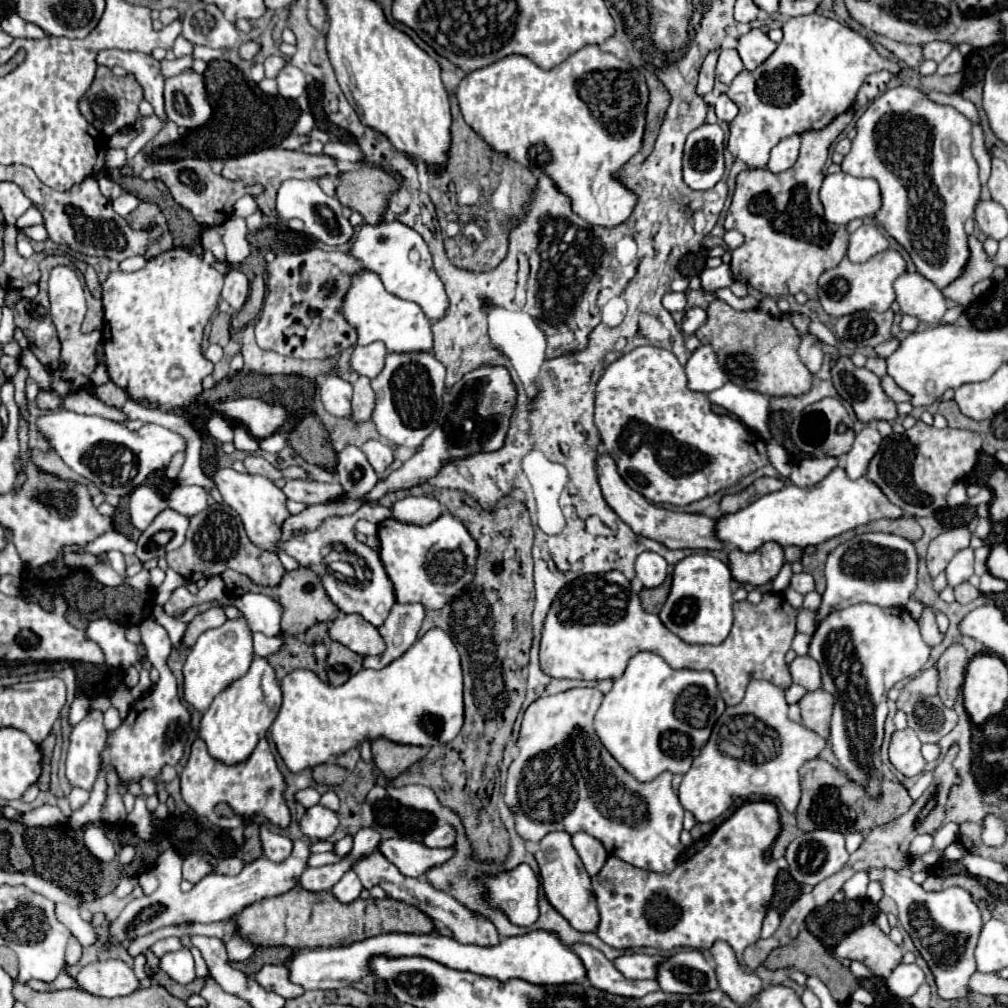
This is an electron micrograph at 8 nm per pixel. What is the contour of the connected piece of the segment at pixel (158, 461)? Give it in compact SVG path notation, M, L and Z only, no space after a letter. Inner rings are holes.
M68 410L46 412L36 418L38 434L52 444L56 454L80 476L94 482L104 494L126 496L138 488L148 474L168 466L176 452L184 452L188 440L158 424L144 424L138 432L128 432L120 426L98 416L84 416Z

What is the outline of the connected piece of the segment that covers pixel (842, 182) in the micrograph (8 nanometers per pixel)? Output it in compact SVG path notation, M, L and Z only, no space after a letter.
M844 172L836 174L826 174L822 190L820 190L820 200L824 204L824 218L832 224L848 224L854 218L874 218L876 212L880 210L880 186L872 178L854 178Z

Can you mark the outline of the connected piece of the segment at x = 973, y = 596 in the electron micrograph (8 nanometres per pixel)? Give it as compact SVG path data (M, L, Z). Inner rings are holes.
M968 582L956 586L954 594L956 594L956 602L960 602L960 604L970 604L970 602L974 602L974 600L978 600L982 596L980 590L974 588L974 586L970 586Z

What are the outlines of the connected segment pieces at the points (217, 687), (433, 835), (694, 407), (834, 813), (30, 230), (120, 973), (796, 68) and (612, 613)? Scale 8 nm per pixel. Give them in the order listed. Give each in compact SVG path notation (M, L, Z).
M244 616L226 620L220 628L212 628L204 632L186 656L186 664L182 670L184 672L184 698L200 712L208 710L216 694L220 694L236 678L248 672L252 660L254 660L252 630L248 628L248 622L244 620Z
M448 824L430 830L422 838L422 844L426 848L448 848L448 846L452 846L452 842L454 842L454 828Z
M638 346L632 352L614 360L598 382L598 400L594 424L600 432L606 452L616 460L622 480L640 492L652 504L688 506L720 490L736 486L744 476L770 464L766 444L744 424L730 416L720 416L710 410L708 394L688 388L684 366L678 358L656 346Z
M814 758L808 760L800 768L800 780L802 780L802 800L796 808L796 822L802 832L810 832L816 828L828 828L836 832L868 832L876 826L884 826L896 818L900 818L904 812L910 810L912 806L912 796L908 790L896 782L896 780L886 780L882 784L882 798L878 802L872 802L864 796L864 790L850 782L840 770L836 770L832 764Z
M26 226L26 228L18 228L18 232L32 238L32 240L46 240L48 238L44 226Z
M100 960L84 966L74 980L80 990L86 990L94 996L118 998L128 996L140 990L140 980L134 974L132 966L122 960Z
M820 14L790 18L784 22L782 30L784 38L772 52L772 56L752 72L742 70L736 80L732 80L726 92L740 108L738 116L730 122L728 150L734 154L734 158L748 164L748 168L764 168L772 148L780 140L792 134L804 134L806 130L826 128L836 116L844 114L848 108L854 106L856 94L862 88L866 76L882 70L886 64L860 32L850 30L834 18L826 18Z
M606 572L606 574L588 574L580 576L574 582L566 584L550 612L544 624L542 632L542 644L540 644L540 666L546 674L554 678L572 678L572 680L604 680L604 678L620 678L624 674L624 668L628 666L628 660L636 656L636 652L648 650L658 656L662 656L672 668L690 668L690 670L710 670L716 680L720 694L726 702L726 706L736 706L746 692L746 686L752 680L768 680L780 688L788 688L792 684L788 666L784 662L786 652L790 650L790 644L796 636L796 616L798 610L792 608L782 594L778 592L766 592L762 596L760 604L750 604L748 600L734 602L734 626L730 636L718 644L718 646L706 646L706 644L688 644L680 640L676 634L672 634L668 628L664 628L662 620L656 614L644 612L640 606L640 600L636 594L628 592L630 582L628 578L618 572Z

